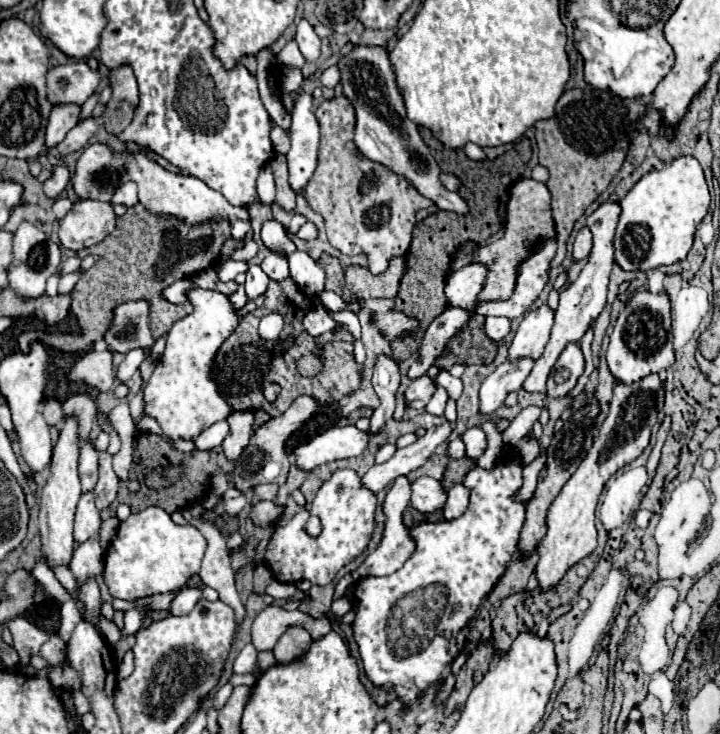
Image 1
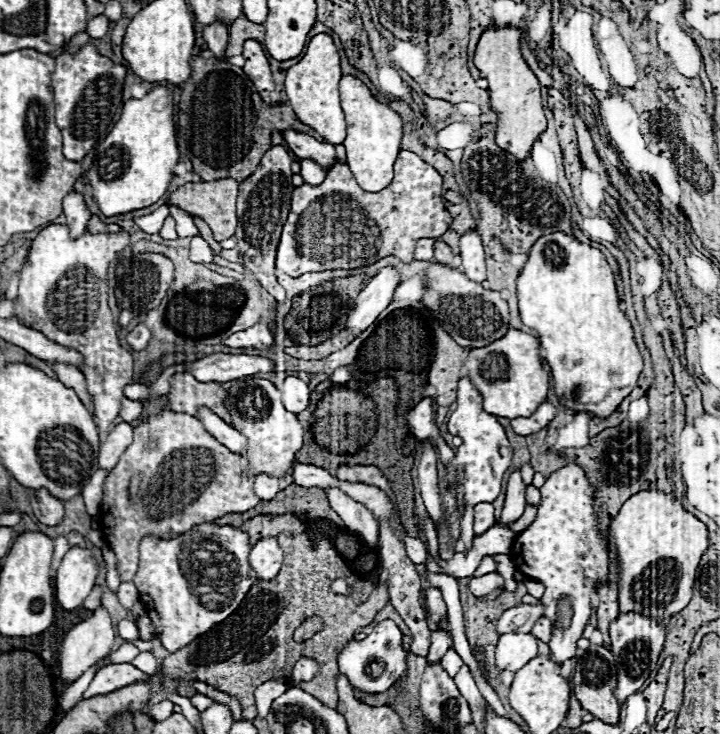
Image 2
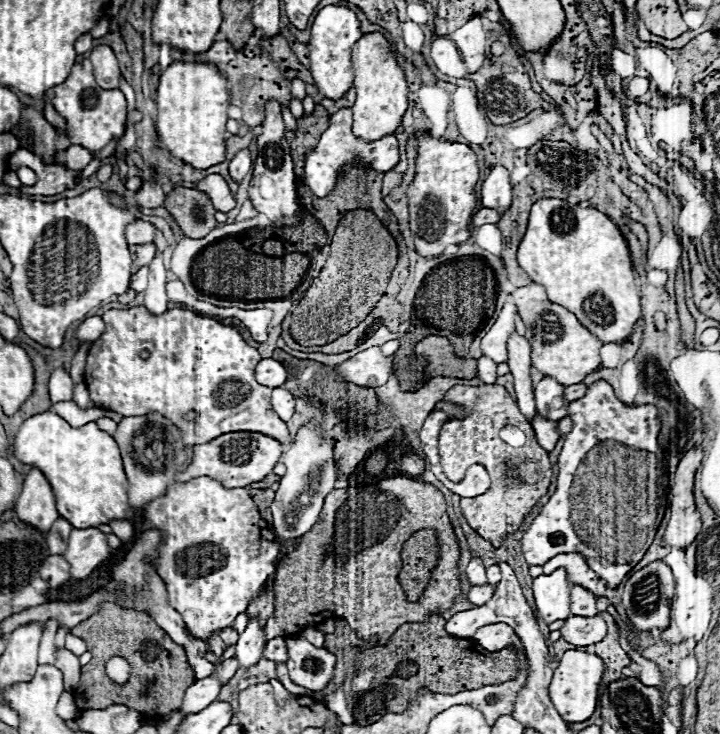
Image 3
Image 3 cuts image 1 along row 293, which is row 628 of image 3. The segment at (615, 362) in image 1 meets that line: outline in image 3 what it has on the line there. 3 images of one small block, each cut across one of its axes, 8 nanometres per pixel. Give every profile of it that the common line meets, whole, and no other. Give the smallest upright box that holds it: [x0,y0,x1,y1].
[622,562,674,632]

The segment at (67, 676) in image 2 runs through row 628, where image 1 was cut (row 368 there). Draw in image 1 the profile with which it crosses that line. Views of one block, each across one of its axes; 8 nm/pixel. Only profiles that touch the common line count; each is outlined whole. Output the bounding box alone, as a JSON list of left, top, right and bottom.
[68,350,114,392]

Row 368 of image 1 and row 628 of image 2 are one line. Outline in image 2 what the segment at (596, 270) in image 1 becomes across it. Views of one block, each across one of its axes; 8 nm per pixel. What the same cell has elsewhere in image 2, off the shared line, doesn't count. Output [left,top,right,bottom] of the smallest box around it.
[532,616,552,642]

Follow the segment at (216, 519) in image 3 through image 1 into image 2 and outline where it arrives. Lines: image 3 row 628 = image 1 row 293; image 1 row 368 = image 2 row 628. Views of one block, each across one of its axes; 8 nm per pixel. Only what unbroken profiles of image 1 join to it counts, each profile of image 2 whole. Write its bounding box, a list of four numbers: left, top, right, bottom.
[134,524,256,652]

